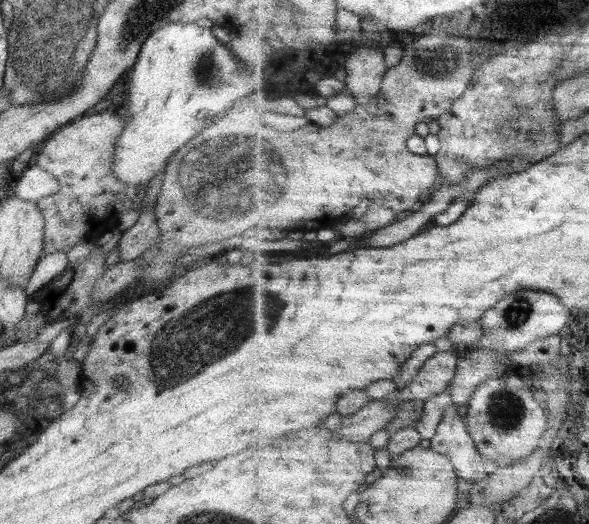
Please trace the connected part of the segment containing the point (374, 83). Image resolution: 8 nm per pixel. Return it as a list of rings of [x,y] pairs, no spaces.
[[[366,44],[347,57],[347,86],[358,104],[368,105],[378,97],[389,70],[382,46],[371,48]]]

